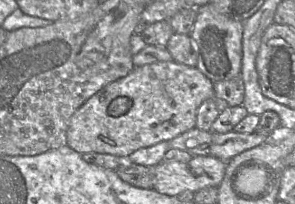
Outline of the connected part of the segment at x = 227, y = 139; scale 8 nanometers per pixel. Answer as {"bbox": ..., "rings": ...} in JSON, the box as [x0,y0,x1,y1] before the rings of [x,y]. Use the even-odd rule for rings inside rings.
{"bbox":[210,132,267,161],"rings":[[[257,132],[213,133],[210,155],[223,161],[229,161],[236,155],[266,142],[267,137]]]}

